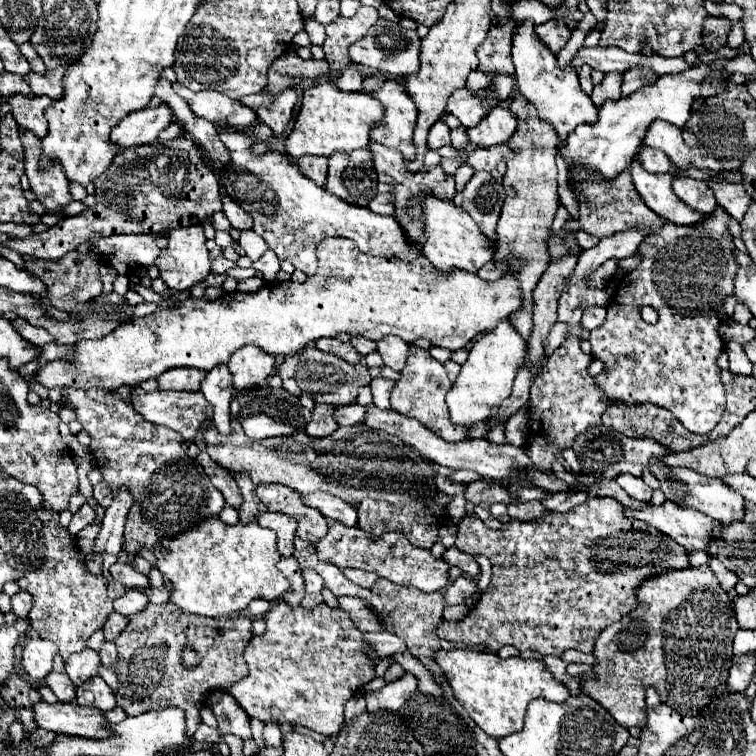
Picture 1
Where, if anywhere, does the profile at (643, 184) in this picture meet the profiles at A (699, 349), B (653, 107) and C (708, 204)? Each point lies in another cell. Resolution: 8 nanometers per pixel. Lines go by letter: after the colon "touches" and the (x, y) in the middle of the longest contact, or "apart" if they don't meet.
A: touches (686, 224)
B: touches (633, 154)
C: touches (683, 201)

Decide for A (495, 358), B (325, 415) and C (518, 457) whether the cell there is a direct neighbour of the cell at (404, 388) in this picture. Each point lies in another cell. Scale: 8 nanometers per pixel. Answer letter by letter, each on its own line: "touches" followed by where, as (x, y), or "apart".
A: touches (449, 412)
B: apart
C: touches (426, 427)

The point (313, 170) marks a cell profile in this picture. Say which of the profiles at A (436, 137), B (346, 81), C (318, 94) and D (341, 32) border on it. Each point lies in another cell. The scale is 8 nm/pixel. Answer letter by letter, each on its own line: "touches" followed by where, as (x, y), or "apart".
A: apart
B: apart
C: touches (312, 155)
D: apart

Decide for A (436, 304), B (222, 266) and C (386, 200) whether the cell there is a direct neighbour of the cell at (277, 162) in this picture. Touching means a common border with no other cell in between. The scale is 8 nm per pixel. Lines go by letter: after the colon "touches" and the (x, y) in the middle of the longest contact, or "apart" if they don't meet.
A: touches (359, 249)
B: apart
C: touches (378, 213)

